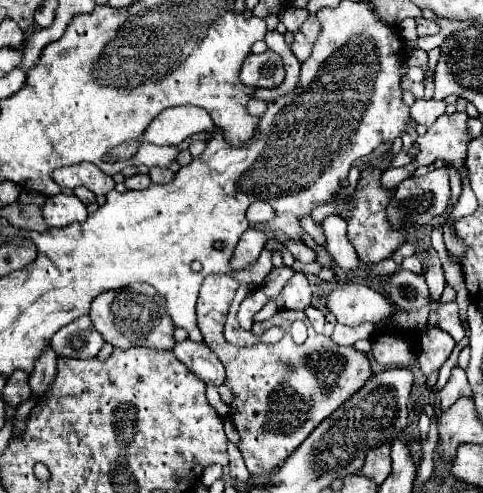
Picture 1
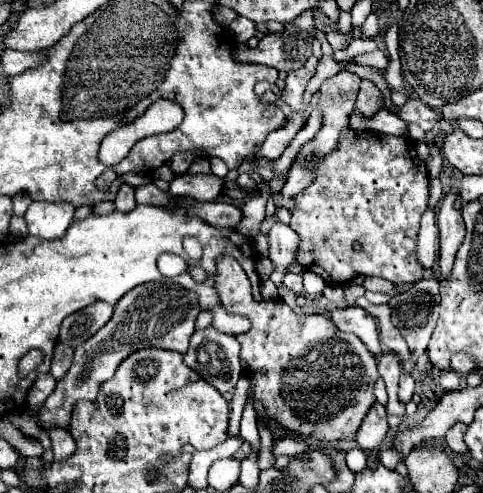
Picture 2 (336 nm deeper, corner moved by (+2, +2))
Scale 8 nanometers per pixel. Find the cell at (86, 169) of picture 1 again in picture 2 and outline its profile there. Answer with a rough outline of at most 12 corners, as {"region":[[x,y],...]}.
{"region":[[124,183],[114,205],[122,213],[136,207],[134,187]]}

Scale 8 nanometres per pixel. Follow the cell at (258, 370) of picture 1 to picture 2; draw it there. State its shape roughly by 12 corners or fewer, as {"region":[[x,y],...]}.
{"region":[[218,261],[226,311],[268,417],[352,439],[376,401],[376,357],[326,315],[254,301]]}

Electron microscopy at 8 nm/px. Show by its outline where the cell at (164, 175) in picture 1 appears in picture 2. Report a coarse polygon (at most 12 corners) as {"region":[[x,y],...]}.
{"region":[[176,175],[170,193],[214,201],[222,191],[216,175]]}

